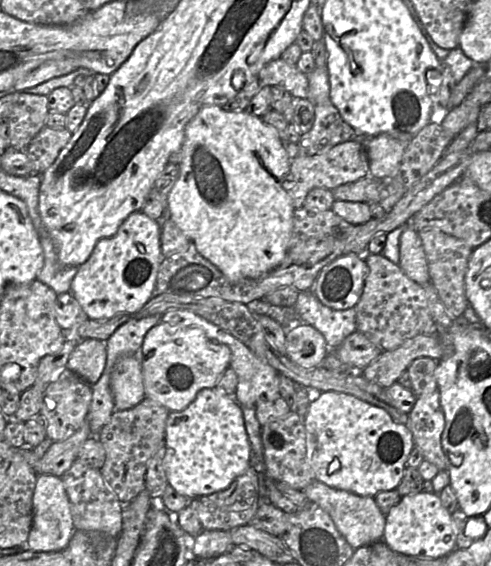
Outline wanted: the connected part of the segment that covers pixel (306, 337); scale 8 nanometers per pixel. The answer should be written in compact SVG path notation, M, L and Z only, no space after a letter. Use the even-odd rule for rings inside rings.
M302 323L286 332L287 358L302 368L319 366L328 354L328 348L323 335L308 324Z

